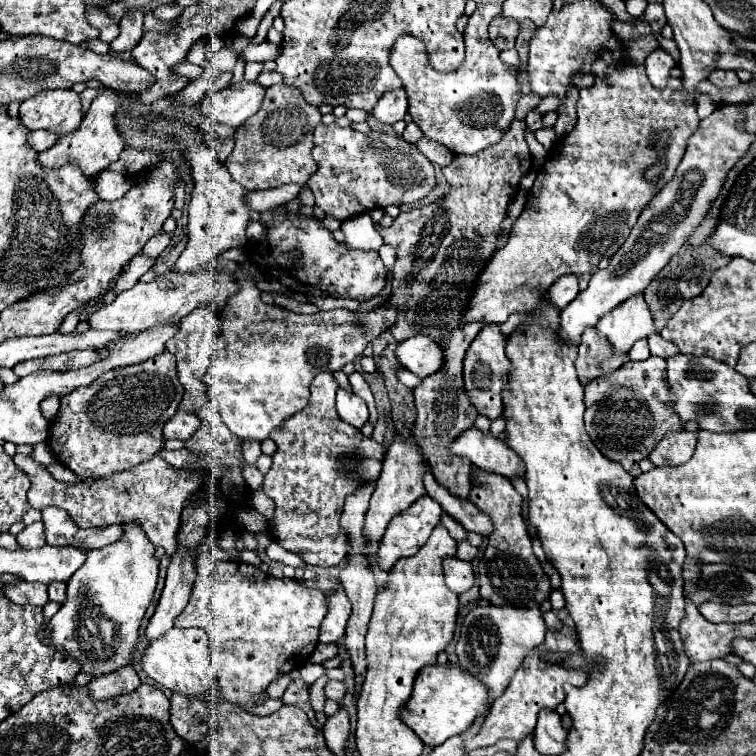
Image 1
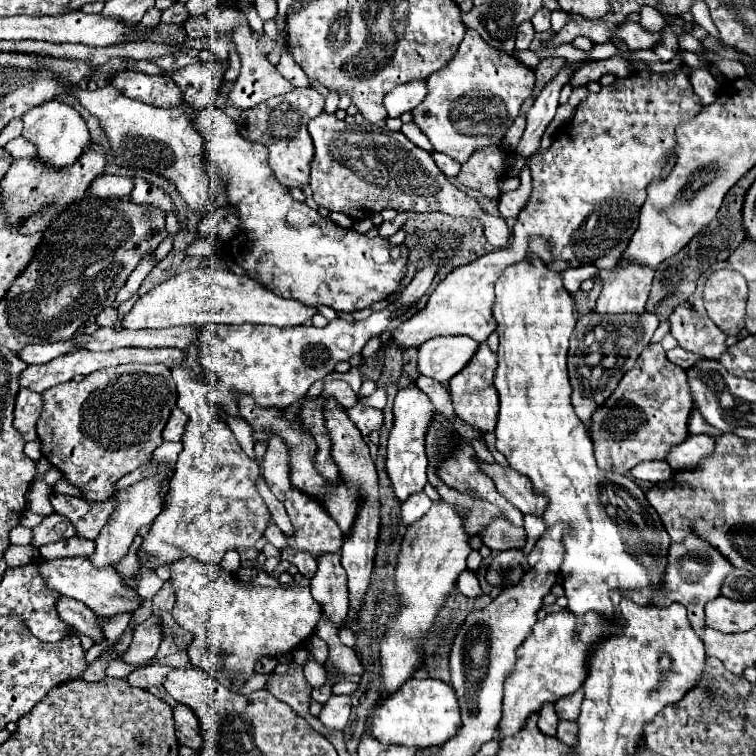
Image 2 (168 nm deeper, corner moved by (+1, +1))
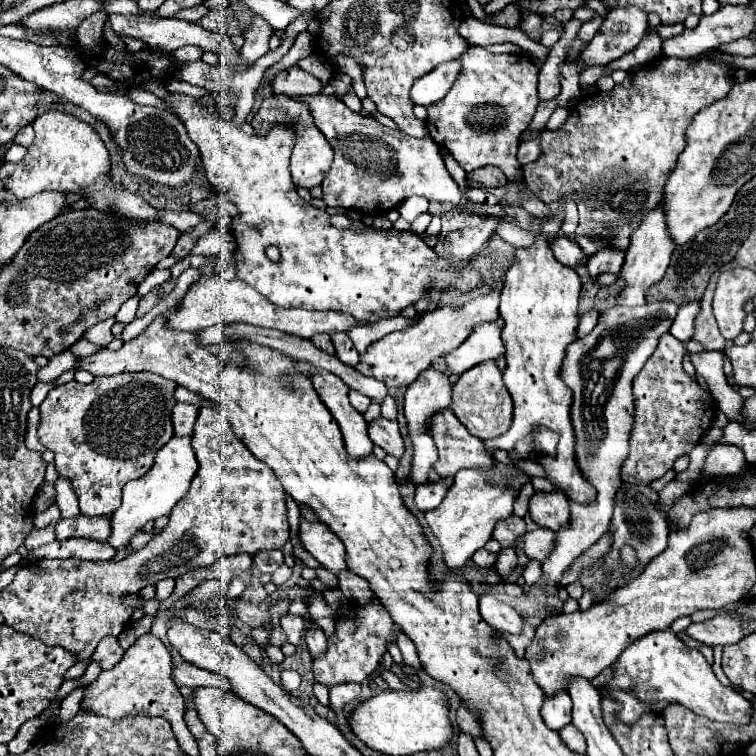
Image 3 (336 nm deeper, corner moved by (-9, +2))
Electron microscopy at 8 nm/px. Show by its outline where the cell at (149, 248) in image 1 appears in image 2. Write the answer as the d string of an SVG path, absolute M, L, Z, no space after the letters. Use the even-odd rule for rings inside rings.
M149 255L149 259L145 259L145 263L141 263L141 267L137 267L137 271L133 271L133 275L127 279L125 287L121 287L121 291L117 293L117 299L113 303L113 307L117 309L123 301L127 301L129 297L133 297L141 285L141 281L147 277L147 273L153 269L153 255Z

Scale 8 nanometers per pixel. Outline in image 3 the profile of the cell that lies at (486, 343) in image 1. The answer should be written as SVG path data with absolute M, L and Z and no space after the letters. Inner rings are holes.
M483 362L467 370L467 374L459 376L457 384L453 384L451 410L465 424L465 428L481 440L501 436L509 430L511 416L513 416L513 402L501 380L501 370L497 368L495 362Z

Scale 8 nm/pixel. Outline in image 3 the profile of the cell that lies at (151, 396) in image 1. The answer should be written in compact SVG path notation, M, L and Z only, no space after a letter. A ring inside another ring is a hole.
M133 372L133 374L101 376L95 378L91 384L79 384L73 380L63 386L55 386L47 394L43 404L39 406L41 422L37 436L47 450L55 452L55 466L59 476L65 476L73 482L81 514L111 516L121 504L123 486L129 480L135 480L151 470L155 454L175 434L171 422L171 410L177 404L173 396L175 388L177 388L175 382L159 378L159 374Z

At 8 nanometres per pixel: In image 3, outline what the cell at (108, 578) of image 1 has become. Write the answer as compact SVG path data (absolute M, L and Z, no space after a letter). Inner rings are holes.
M173 436L157 454L153 468L137 480L131 480L123 488L123 502L117 508L117 512L111 516L111 538L107 538L107 544L113 548L123 548L129 544L129 540L143 530L143 526L151 520L157 520L159 516L171 514L173 506L187 496L189 484L197 472L197 458L191 448L191 436Z

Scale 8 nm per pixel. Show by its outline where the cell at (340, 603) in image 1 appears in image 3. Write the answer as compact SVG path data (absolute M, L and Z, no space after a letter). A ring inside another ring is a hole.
M301 518L299 538L301 538L305 550L313 558L317 558L317 562L323 564L329 572L339 574L343 570L349 570L347 562L345 562L343 542L325 524L307 522L307 520Z

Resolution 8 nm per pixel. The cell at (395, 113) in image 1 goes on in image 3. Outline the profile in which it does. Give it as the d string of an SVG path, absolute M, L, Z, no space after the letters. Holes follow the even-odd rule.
M451 60L431 70L431 74L419 78L411 88L411 102L419 106L429 106L433 102L439 102L449 92L453 80L459 74L459 68L461 68L459 62Z

